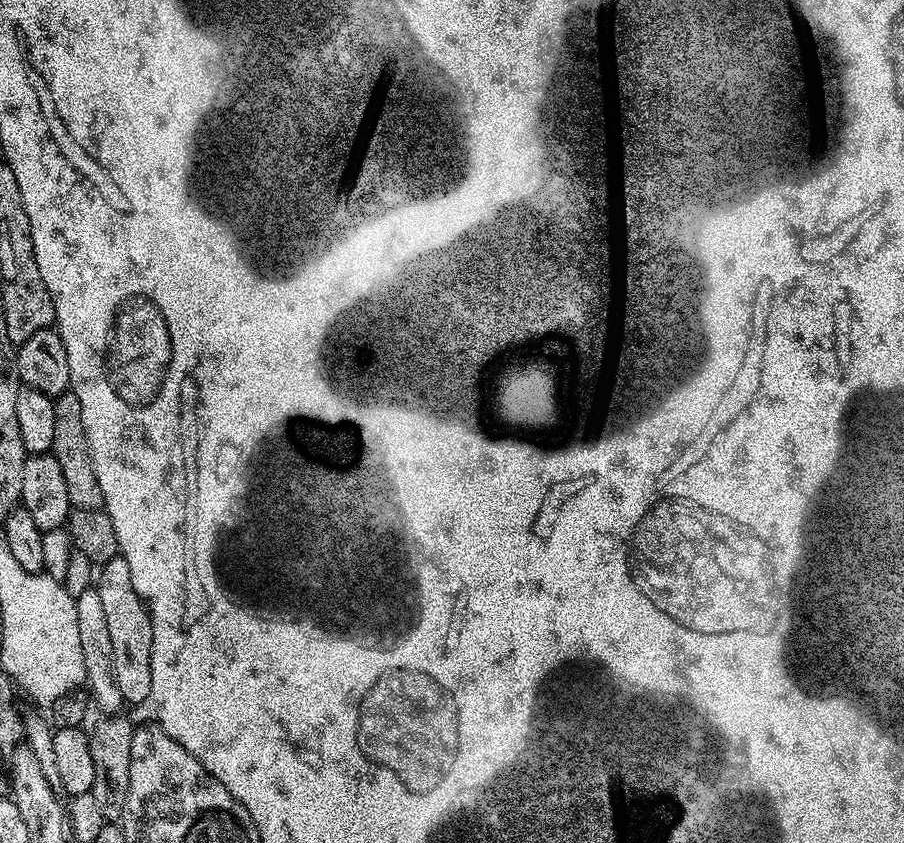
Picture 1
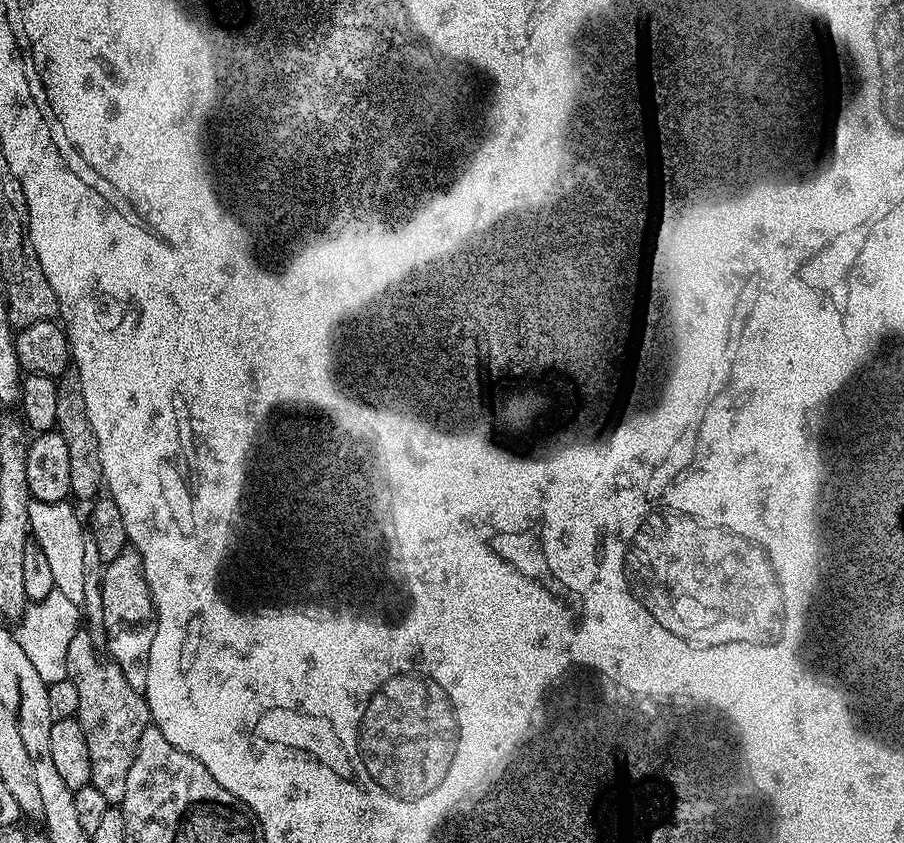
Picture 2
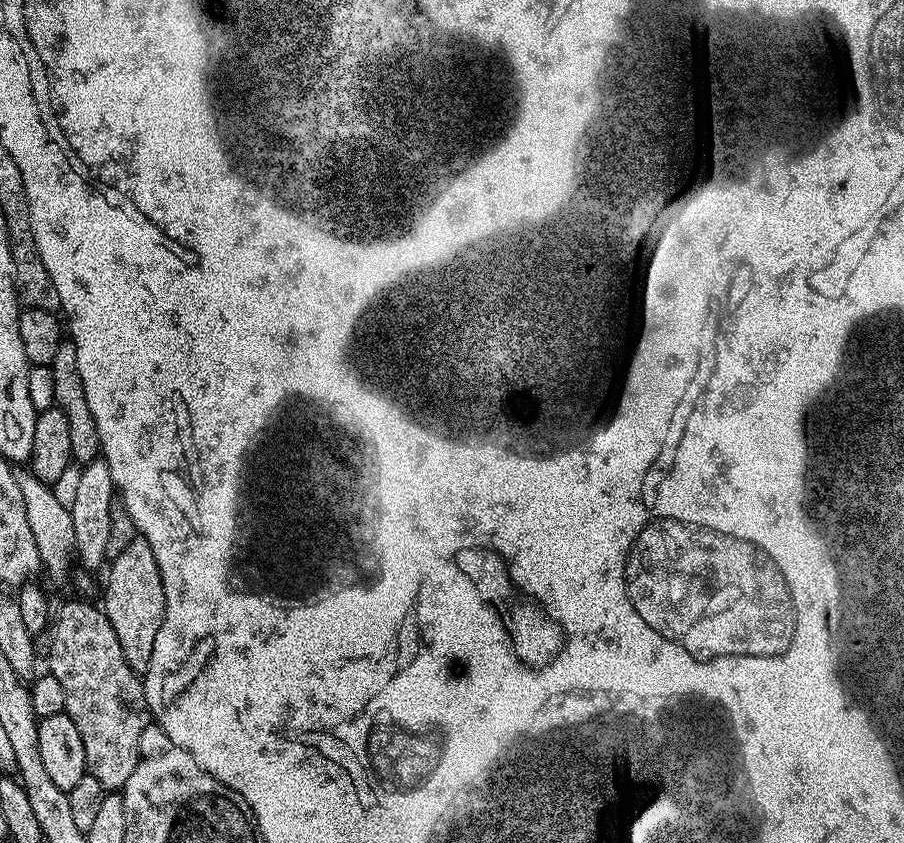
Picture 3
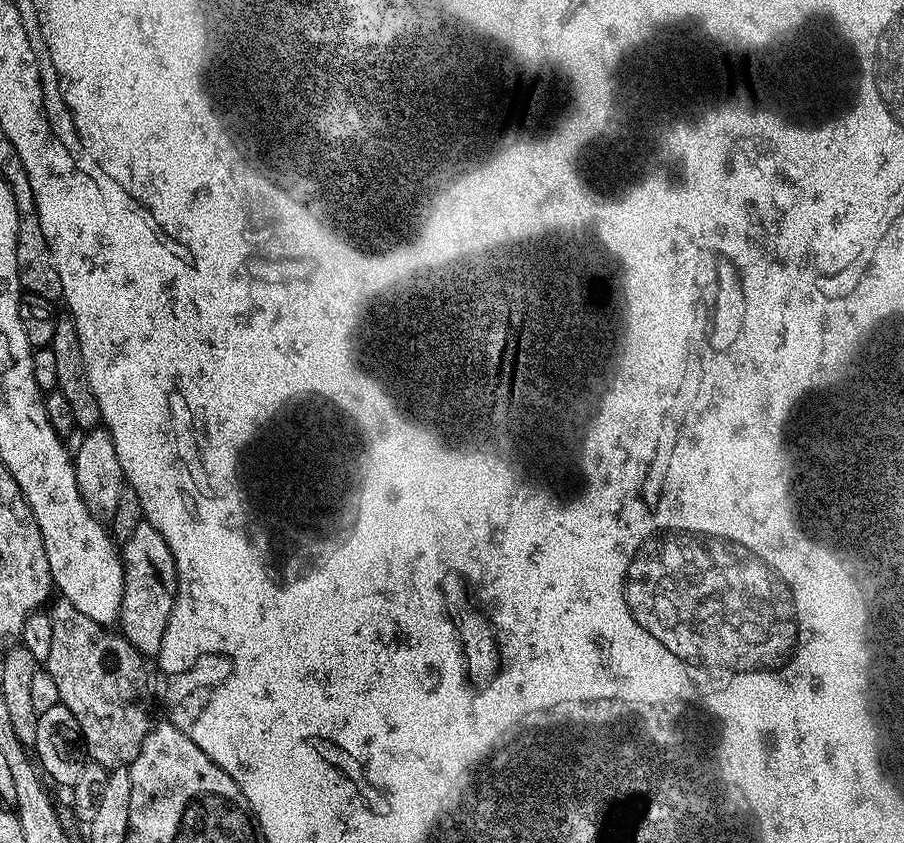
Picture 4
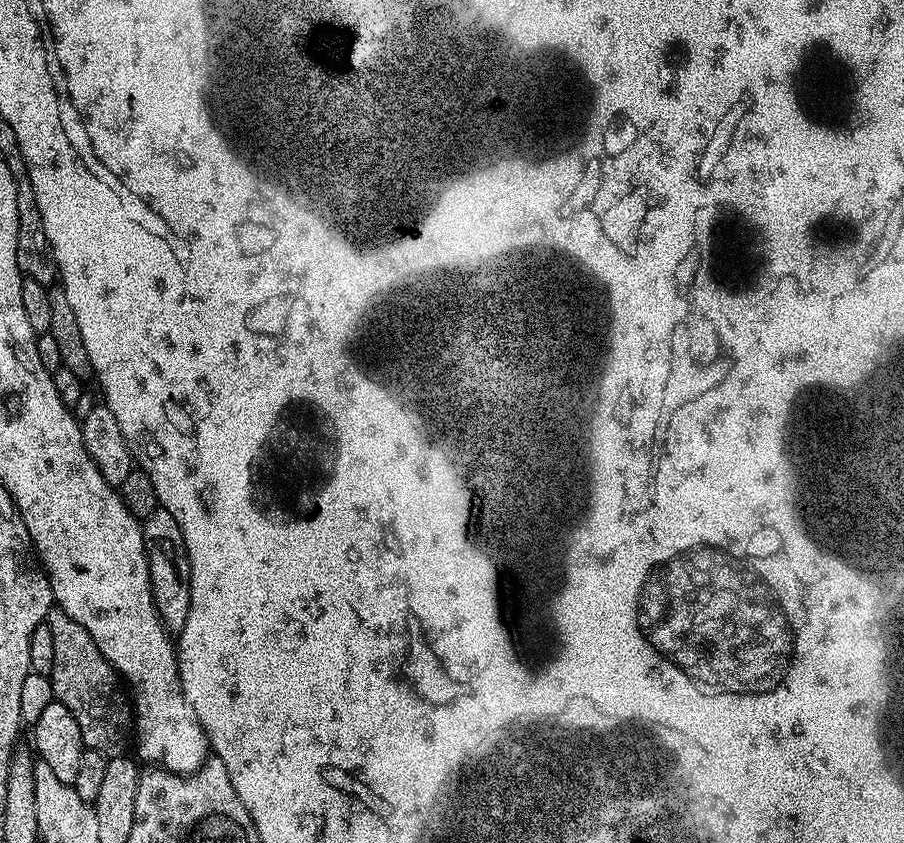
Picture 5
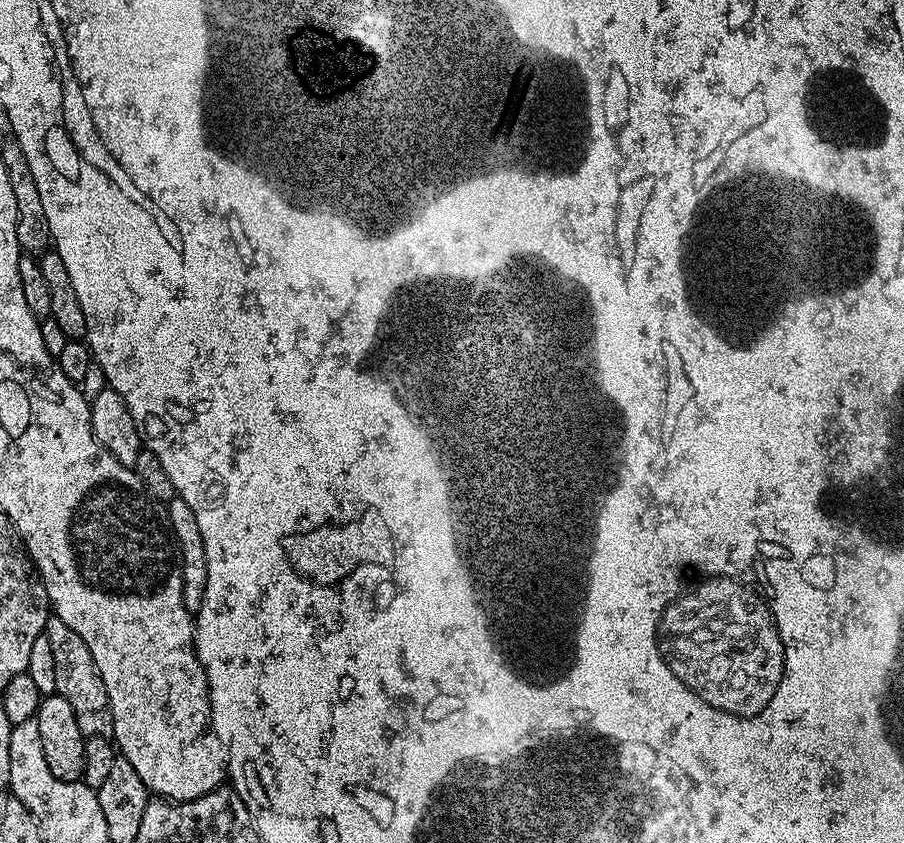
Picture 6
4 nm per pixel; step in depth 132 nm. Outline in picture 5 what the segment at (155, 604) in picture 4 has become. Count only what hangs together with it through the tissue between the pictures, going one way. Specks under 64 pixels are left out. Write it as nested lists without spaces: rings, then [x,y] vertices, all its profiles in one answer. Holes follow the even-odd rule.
[[[156,507],[154,514],[143,517],[144,552],[148,555],[150,566],[150,586],[152,597],[156,603],[156,613],[164,621],[169,633],[179,634],[186,626],[186,618],[190,614],[190,582],[192,567],[186,550],[186,542],[182,538],[182,530],[178,522],[165,508]]]

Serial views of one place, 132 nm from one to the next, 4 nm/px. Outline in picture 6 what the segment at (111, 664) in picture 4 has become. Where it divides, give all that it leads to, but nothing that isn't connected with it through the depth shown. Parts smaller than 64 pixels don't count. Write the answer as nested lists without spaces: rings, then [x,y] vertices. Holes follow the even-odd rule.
[[[55,614],[49,615],[44,636],[50,638],[50,646],[54,653],[54,671],[56,675],[56,695],[66,698],[74,710],[74,718],[78,722],[78,730],[84,737],[108,736],[112,730],[112,715],[106,698],[106,686],[102,682],[102,674],[98,674],[98,666],[94,666],[94,658],[90,650],[86,650],[86,642],[62,622]]]

